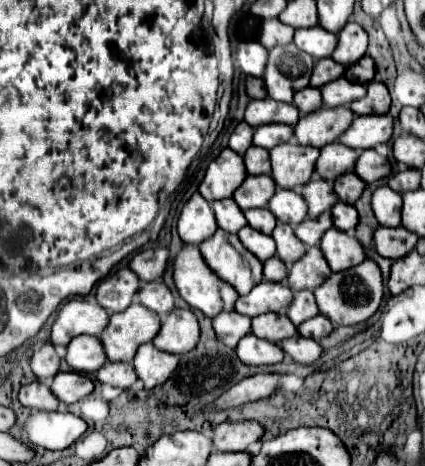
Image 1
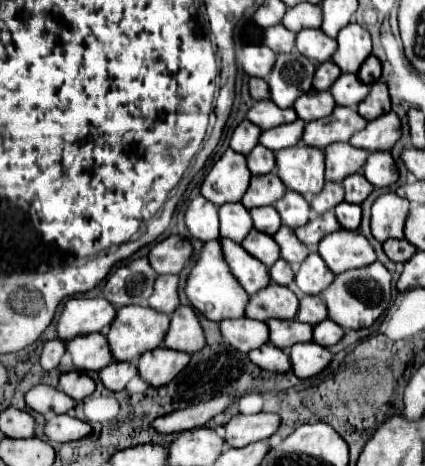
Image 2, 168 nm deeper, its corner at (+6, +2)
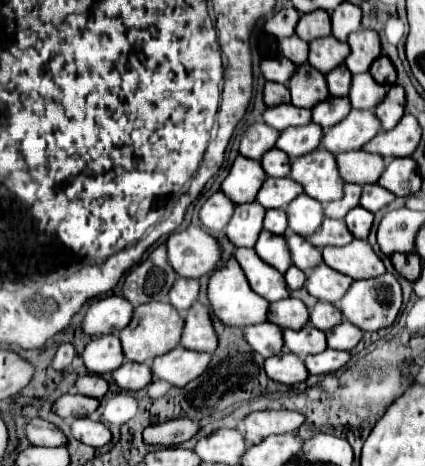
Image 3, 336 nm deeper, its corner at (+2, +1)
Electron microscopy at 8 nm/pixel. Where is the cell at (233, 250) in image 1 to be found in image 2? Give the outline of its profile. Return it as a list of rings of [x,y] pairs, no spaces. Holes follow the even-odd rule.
[[[219,238],[221,250],[225,256],[225,262],[229,264],[233,276],[243,286],[247,294],[255,294],[257,290],[265,288],[269,284],[269,272],[267,266],[261,264],[257,258],[249,256],[241,244],[229,242],[227,238]]]

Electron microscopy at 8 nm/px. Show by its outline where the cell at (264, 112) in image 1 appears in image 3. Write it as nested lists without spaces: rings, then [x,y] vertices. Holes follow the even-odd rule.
[[[291,103],[285,105],[277,105],[277,107],[269,107],[263,113],[263,121],[273,127],[273,129],[287,129],[287,127],[301,127],[311,123],[311,109],[299,109],[293,107]]]

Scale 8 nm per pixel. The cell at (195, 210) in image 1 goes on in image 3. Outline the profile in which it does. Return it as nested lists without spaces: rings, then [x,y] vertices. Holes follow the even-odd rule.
[[[217,191],[217,193],[213,193],[205,201],[199,217],[201,217],[201,223],[207,229],[211,229],[211,231],[223,231],[225,225],[229,223],[229,219],[231,219],[233,211],[235,211],[233,201],[223,191]]]

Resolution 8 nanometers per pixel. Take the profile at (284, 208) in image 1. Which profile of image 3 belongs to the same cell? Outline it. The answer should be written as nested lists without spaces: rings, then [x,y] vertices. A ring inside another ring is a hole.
[[[305,193],[293,199],[293,203],[287,207],[289,229],[301,237],[313,235],[319,229],[319,225],[323,223],[323,217],[325,217],[323,205],[319,201],[313,201]]]

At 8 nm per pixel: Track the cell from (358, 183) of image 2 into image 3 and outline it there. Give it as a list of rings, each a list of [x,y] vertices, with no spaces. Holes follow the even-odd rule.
[[[369,185],[369,187],[363,187],[361,207],[365,207],[371,213],[377,213],[379,209],[387,207],[393,199],[395,195],[391,191],[385,191],[381,185]]]

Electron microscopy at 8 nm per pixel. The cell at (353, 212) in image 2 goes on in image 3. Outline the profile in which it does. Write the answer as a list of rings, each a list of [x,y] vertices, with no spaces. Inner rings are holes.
[[[357,207],[357,209],[349,211],[349,215],[345,217],[345,223],[347,223],[349,231],[353,233],[353,237],[367,239],[371,225],[373,225],[373,213],[365,211],[363,207]]]

